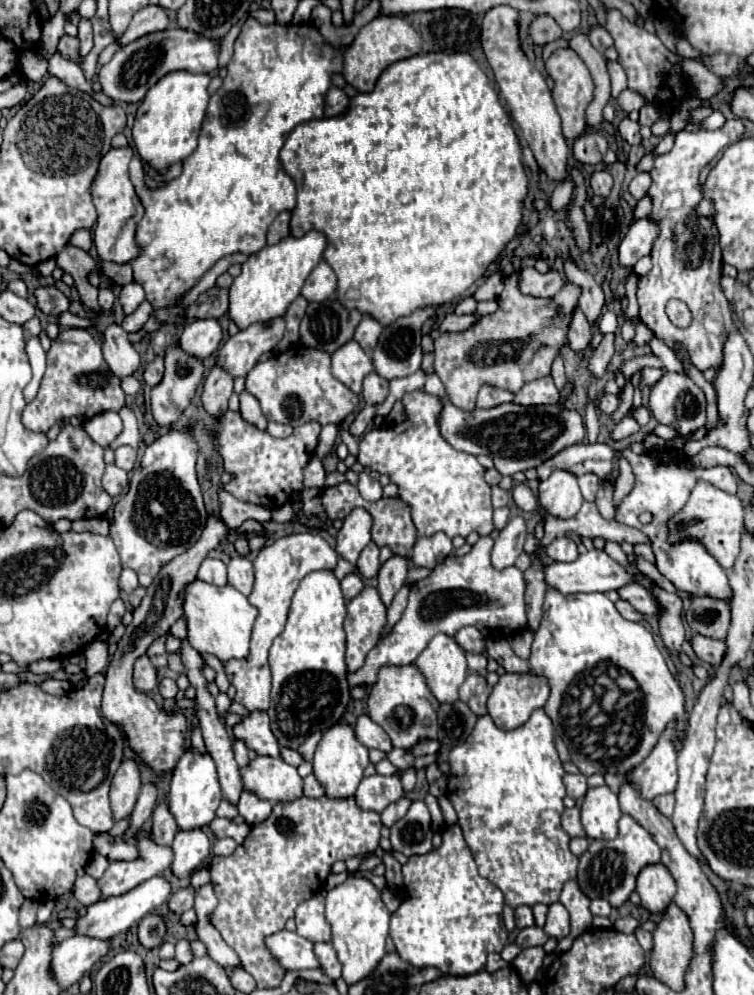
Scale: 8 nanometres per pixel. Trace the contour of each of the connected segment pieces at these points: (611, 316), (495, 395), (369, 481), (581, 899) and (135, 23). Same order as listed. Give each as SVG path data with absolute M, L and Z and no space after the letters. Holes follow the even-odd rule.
M605 311L601 317L599 317L599 321L597 321L597 329L601 331L601 335L607 335L607 333L615 333L617 331L617 317L615 317L615 313L611 313L611 311Z
M483 385L477 395L477 407L481 409L491 409L491 407L497 407L501 403L511 403L511 401L513 401L513 393L491 387L491 385Z
M367 471L359 473L357 487L359 487L359 493L363 495L363 499L367 499L367 501L375 501L375 499L381 499L383 497L381 483L373 475L369 475Z
M571 879L565 883L563 891L561 891L561 899L559 899L570 915L570 933L565 939L565 944L558 944L555 952L562 954L569 950L571 943L591 927L591 911L589 911L589 897L579 889L577 881ZM562 948L562 949L560 949Z
M149 5L149 7L143 7L143 11L135 13L127 31L121 37L117 37L115 41L119 45L127 45L127 43L151 33L151 31L163 31L167 27L169 27L167 13L159 5Z

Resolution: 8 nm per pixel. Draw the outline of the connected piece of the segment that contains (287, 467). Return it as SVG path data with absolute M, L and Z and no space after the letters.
M225 411L219 417L219 423L221 427L217 435L211 433L211 437L215 447L221 445L225 471L231 473L231 483L227 483L225 489L233 497L245 503L277 509L291 501L293 493L299 493L303 489L303 469L315 453L317 437L321 431L319 423L313 421L295 427L287 439L275 439L269 433L257 429L255 425L247 423L239 411Z

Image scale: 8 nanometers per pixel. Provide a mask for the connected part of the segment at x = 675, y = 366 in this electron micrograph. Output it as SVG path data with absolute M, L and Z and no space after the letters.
M653 337L653 339L649 341L649 347L651 347L653 355L657 355L657 357L663 361L663 365L665 365L665 369L667 369L667 371L679 371L679 373L683 373L681 363L677 361L675 353L671 351L671 347L669 347L663 339Z

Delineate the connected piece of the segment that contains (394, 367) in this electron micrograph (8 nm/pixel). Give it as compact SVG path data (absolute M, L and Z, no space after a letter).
M435 305L435 307L421 307L417 309L415 313L407 315L407 317L399 317L395 323L383 327L381 331L381 337L379 337L379 343L373 351L373 365L375 365L375 371L385 377L385 379L395 379L395 377L407 377L411 373L415 373L419 367L421 367L421 361L423 361L423 351L421 351L421 327L423 323L433 315L437 313L441 307Z

